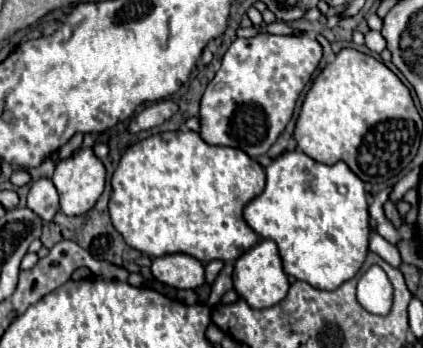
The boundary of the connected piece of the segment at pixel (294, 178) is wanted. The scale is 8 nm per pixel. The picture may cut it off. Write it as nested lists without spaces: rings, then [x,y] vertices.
[[[302,150],[284,152],[272,160],[272,164],[266,168],[266,188],[260,196],[244,206],[244,220],[258,236],[270,238],[278,244],[284,272],[288,276],[304,280],[320,290],[334,290],[346,280],[354,278],[368,254],[370,218],[364,182],[344,162],[328,166],[312,160]]]

